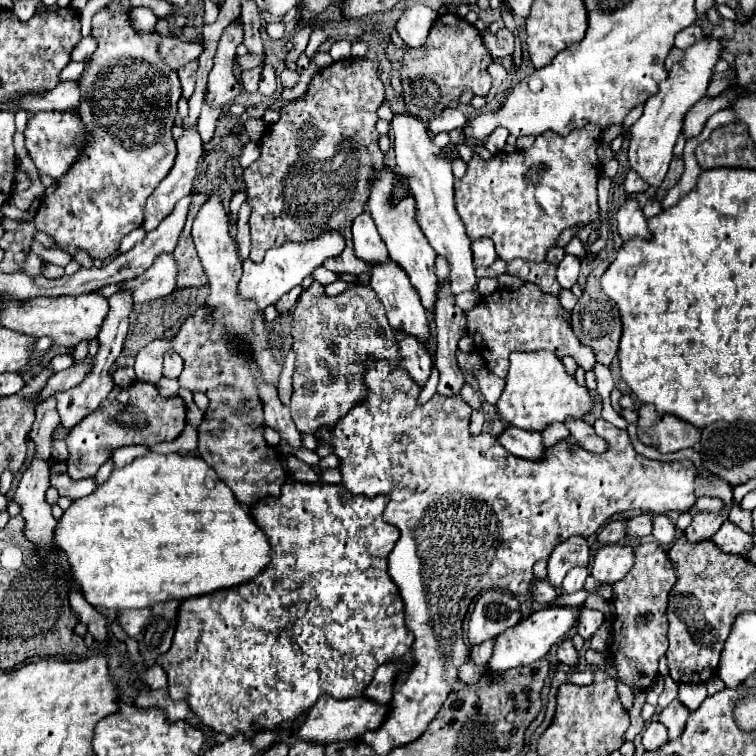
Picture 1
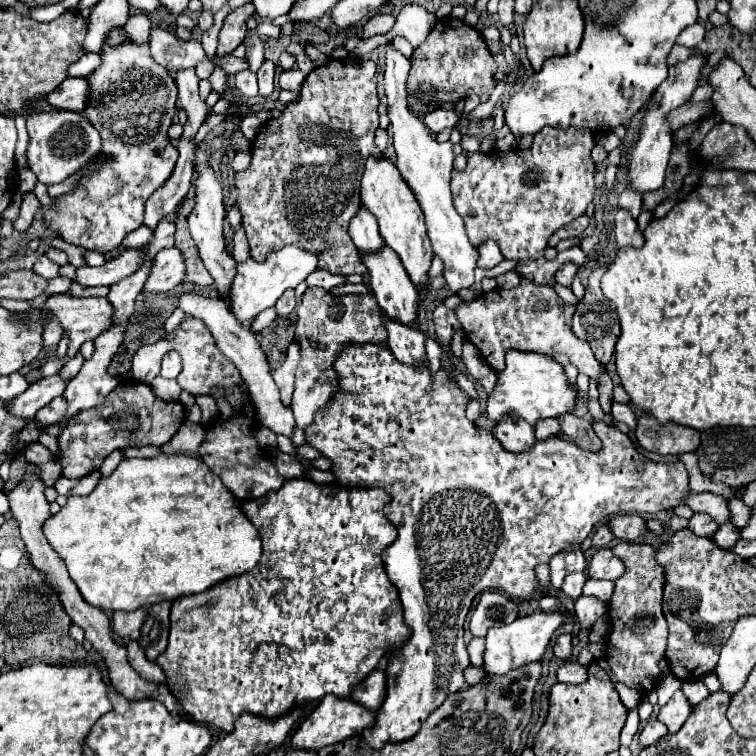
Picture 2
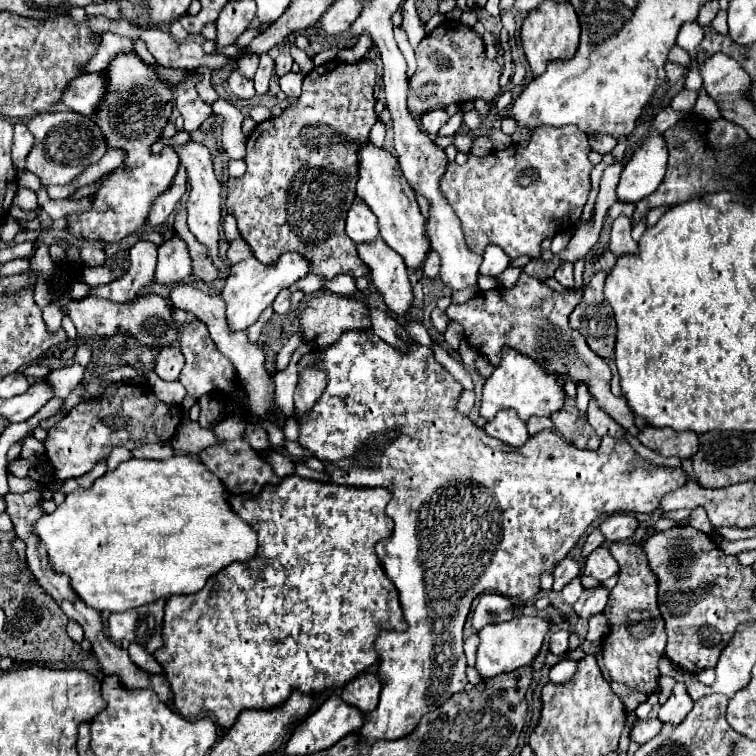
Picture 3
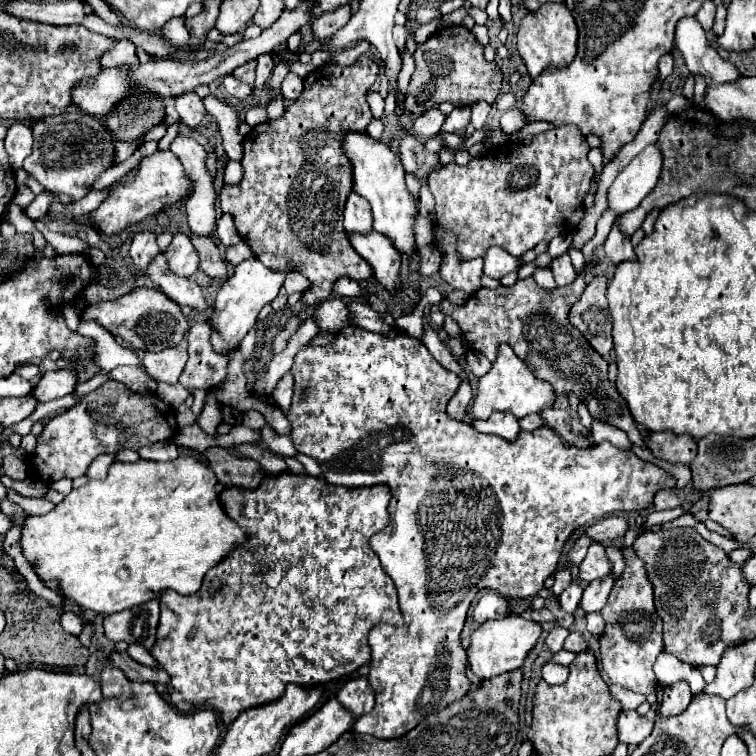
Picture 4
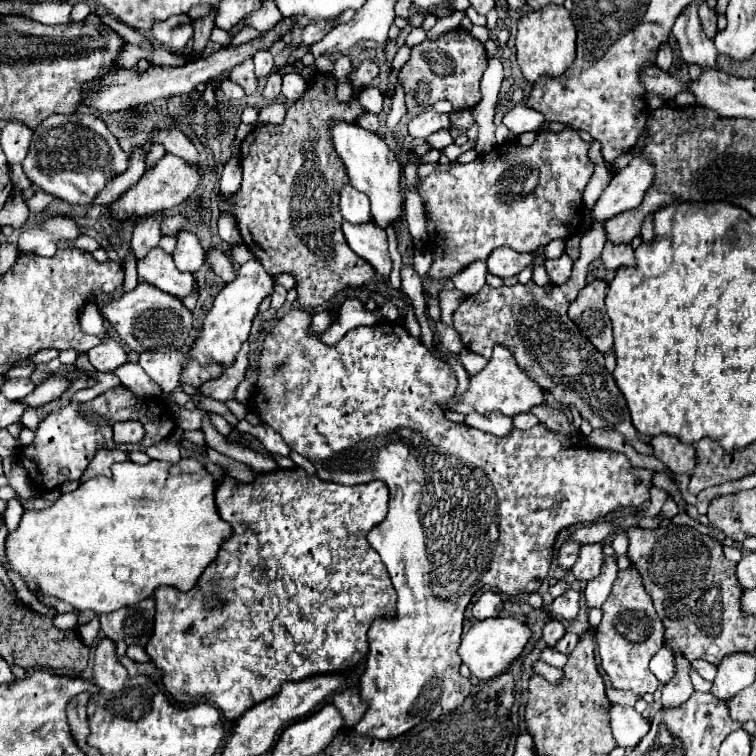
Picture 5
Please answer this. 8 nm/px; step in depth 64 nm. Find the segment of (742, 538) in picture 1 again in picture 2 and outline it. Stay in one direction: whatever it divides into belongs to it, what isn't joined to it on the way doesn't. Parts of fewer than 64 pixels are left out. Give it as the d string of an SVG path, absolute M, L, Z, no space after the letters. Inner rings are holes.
M734 524L720 526L720 528L718 528L718 532L712 536L712 540L714 540L720 548L730 548L732 544L736 544L736 542L738 542L736 526L734 526Z

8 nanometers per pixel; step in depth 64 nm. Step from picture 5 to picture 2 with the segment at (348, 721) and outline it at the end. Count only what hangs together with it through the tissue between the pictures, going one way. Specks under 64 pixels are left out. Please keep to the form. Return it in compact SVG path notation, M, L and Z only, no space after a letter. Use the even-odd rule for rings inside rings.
M374 670L370 672L364 682L360 682L356 688L352 688L350 692L350 700L362 704L368 710L378 710L380 704L384 702L386 696L386 680L384 680L384 672L382 670Z

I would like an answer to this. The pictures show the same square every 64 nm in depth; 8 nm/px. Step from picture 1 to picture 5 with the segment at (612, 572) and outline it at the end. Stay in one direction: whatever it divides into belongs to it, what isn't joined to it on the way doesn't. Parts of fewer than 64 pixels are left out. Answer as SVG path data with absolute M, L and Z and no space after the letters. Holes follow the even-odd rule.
M600 542L582 546L578 552L578 560L572 566L572 574L578 580L592 580L594 576L598 576L602 560L604 560L604 556L602 556L602 544Z

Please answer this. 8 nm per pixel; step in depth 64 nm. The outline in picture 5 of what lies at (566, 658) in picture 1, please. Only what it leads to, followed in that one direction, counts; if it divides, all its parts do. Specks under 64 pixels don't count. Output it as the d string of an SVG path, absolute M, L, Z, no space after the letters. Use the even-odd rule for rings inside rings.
M550 618L546 624L544 624L544 628L542 628L542 640L548 644L548 646L554 646L556 644L556 640L560 640L562 636L564 636L564 624L560 622L560 620L556 620L556 618Z

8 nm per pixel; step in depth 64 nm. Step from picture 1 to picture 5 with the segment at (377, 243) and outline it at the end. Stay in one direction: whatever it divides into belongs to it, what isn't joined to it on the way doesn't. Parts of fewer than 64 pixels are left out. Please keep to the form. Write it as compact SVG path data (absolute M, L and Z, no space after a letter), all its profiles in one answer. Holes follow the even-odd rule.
M344 184L344 188L340 190L340 214L344 220L352 224L370 222L372 216L370 216L368 196L356 192L356 188L352 188L350 184Z

